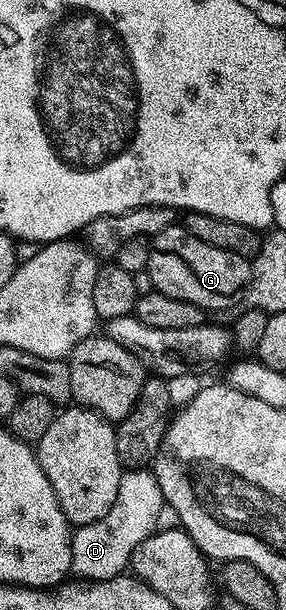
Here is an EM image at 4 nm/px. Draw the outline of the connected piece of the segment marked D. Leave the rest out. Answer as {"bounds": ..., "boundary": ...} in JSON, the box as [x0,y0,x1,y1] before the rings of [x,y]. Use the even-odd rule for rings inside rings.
{"bounds":[72,468,165,583],"boundary":[[[130,468],[122,472],[119,493],[107,515],[95,523],[80,525],[73,532],[72,574],[91,583],[120,576],[130,566],[133,553],[143,539],[157,531],[162,511],[165,511],[162,489],[150,468]]]}

